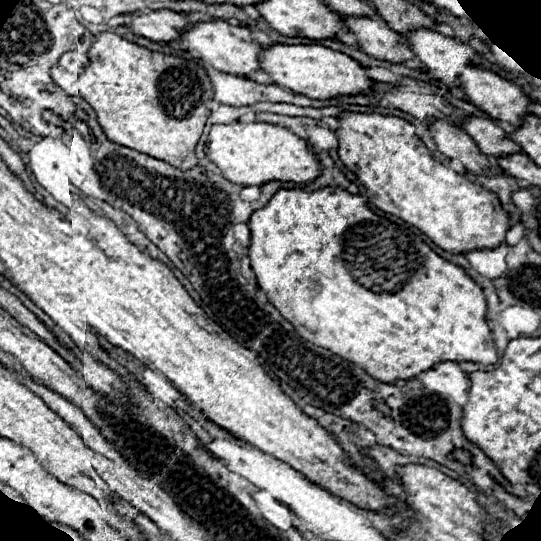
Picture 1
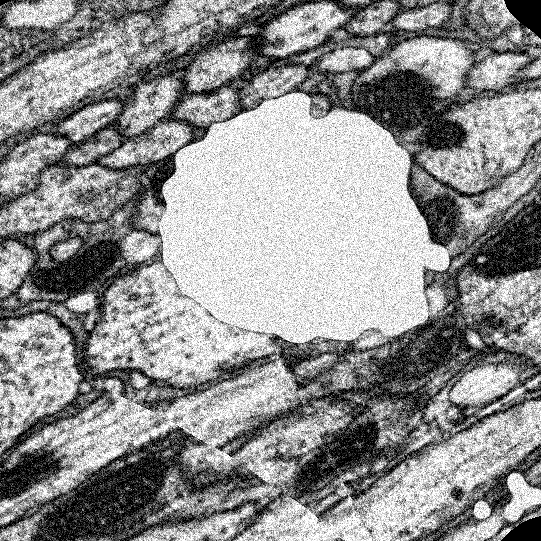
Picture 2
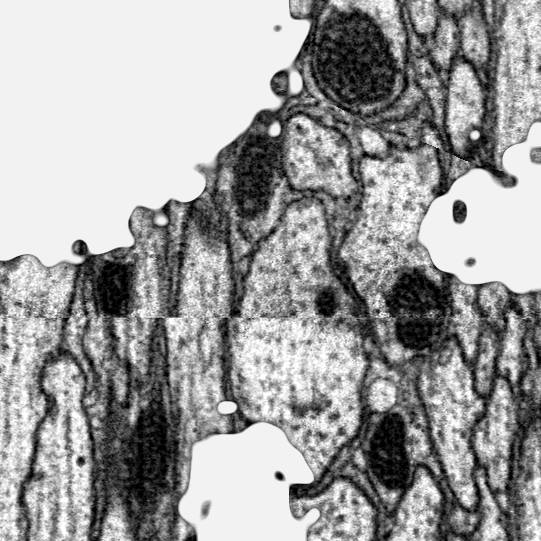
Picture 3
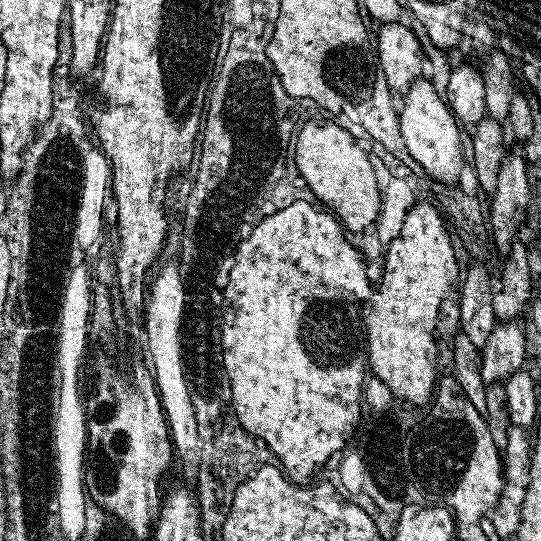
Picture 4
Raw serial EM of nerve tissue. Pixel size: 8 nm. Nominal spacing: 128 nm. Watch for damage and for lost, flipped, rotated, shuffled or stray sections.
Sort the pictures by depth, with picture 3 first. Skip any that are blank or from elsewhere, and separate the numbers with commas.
3, 2, 4, 1

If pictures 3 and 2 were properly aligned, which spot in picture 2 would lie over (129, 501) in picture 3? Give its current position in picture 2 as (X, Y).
(123, 501)

